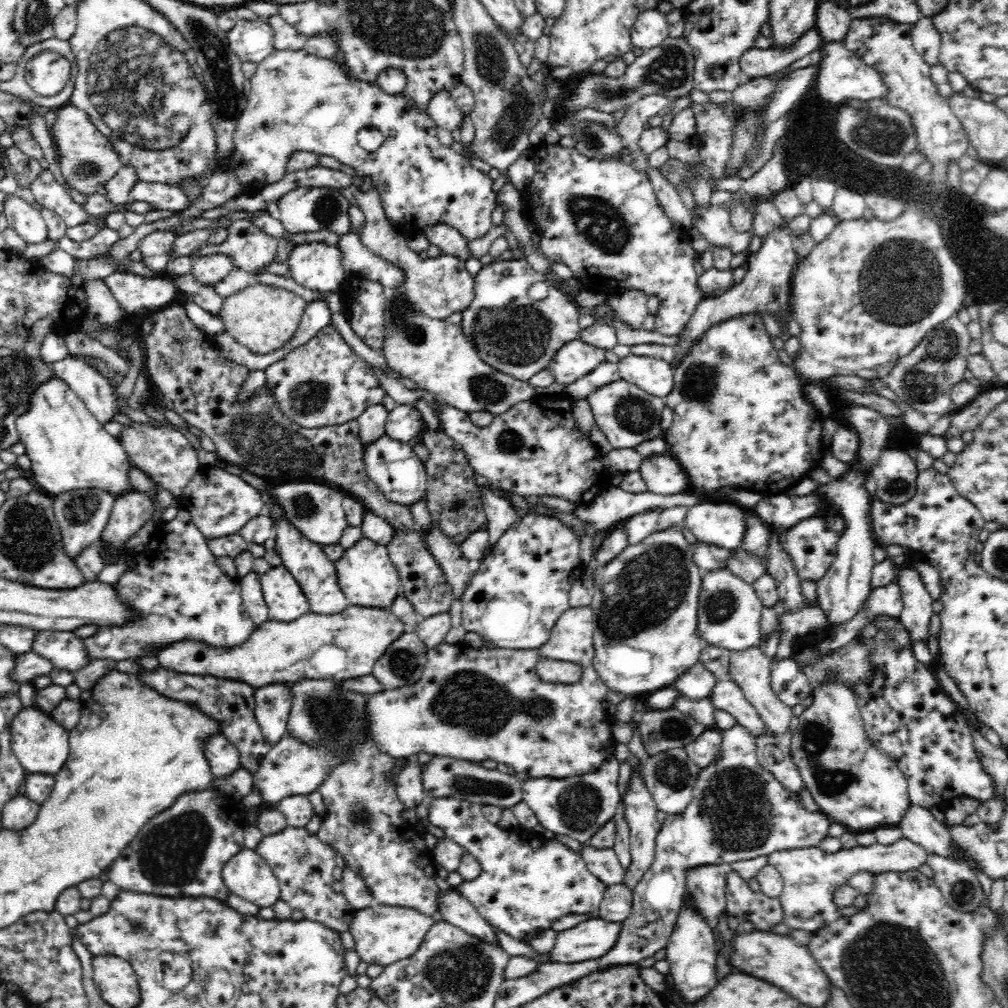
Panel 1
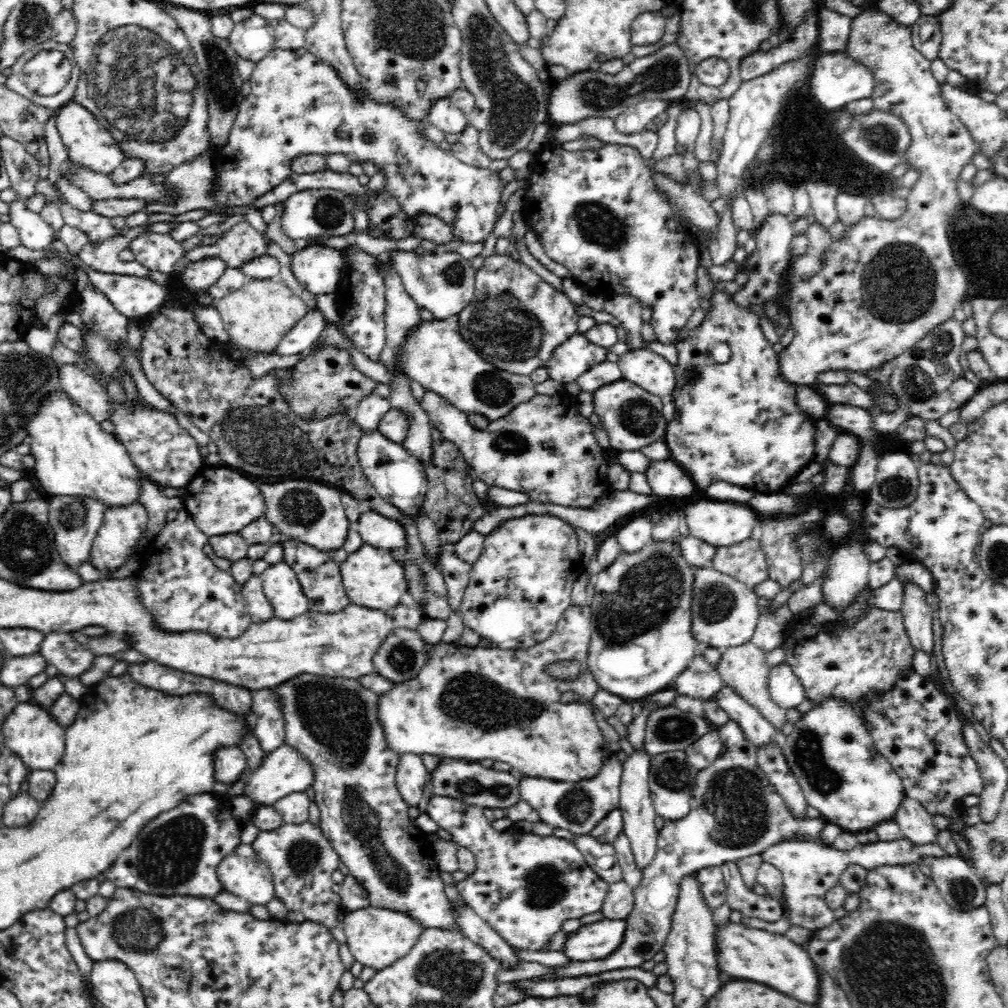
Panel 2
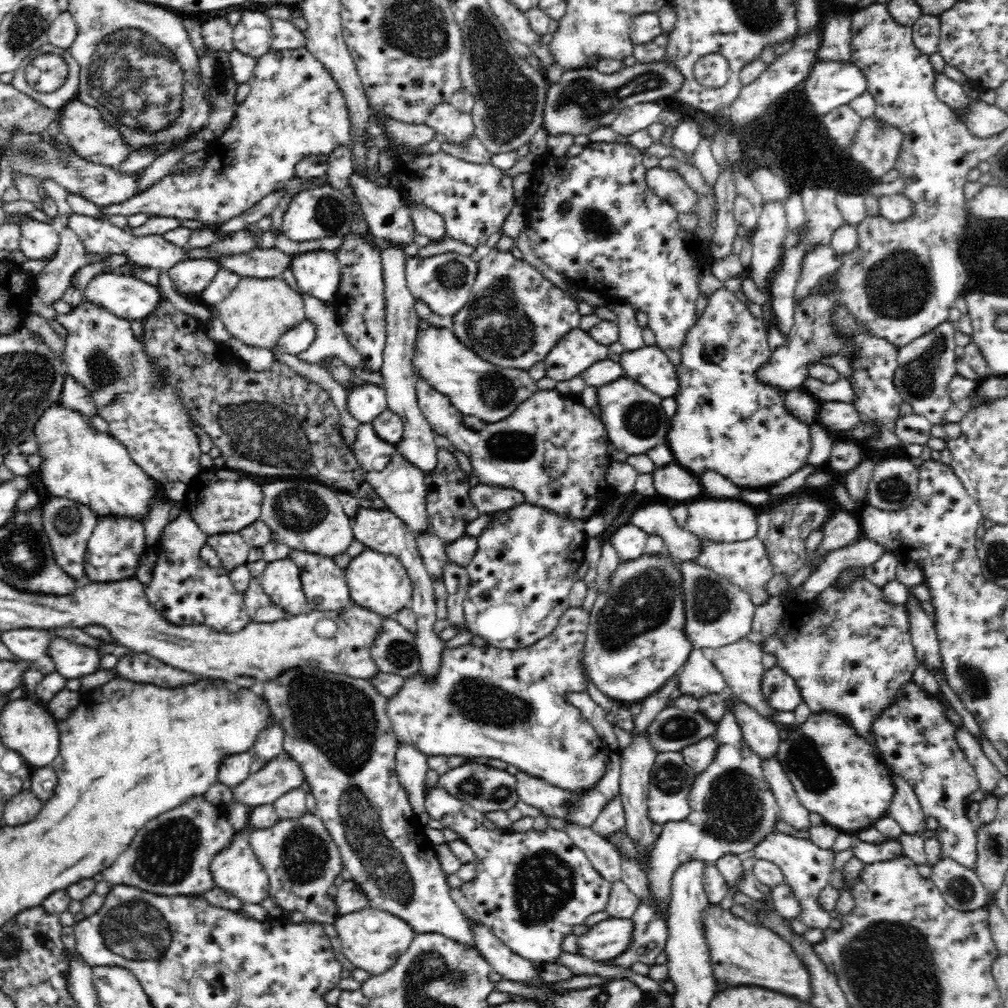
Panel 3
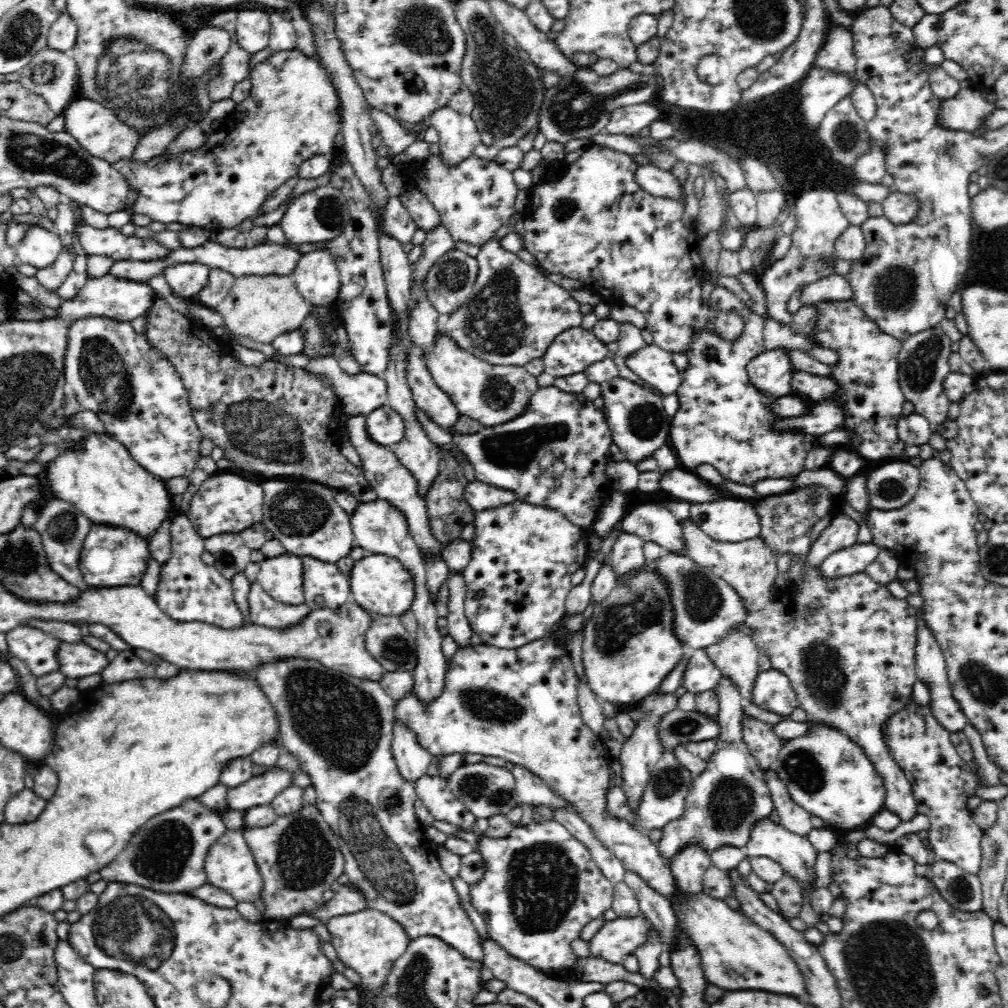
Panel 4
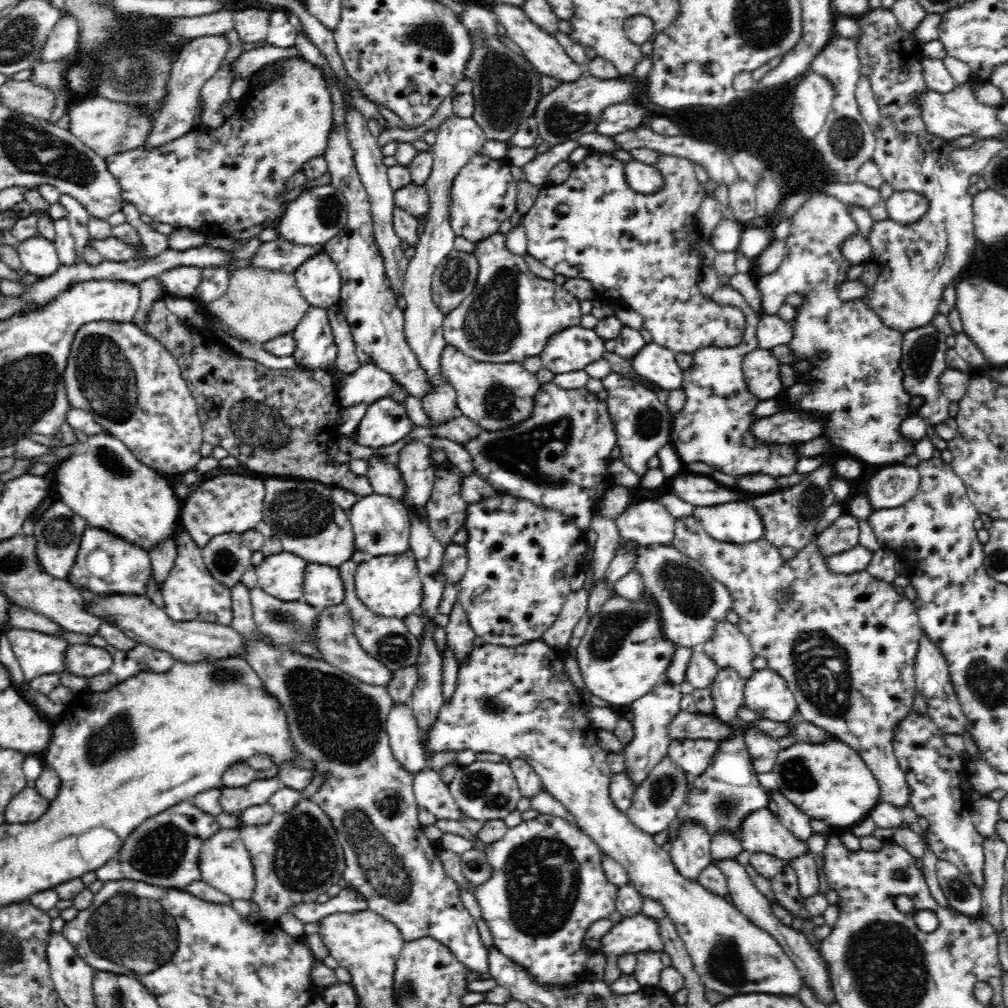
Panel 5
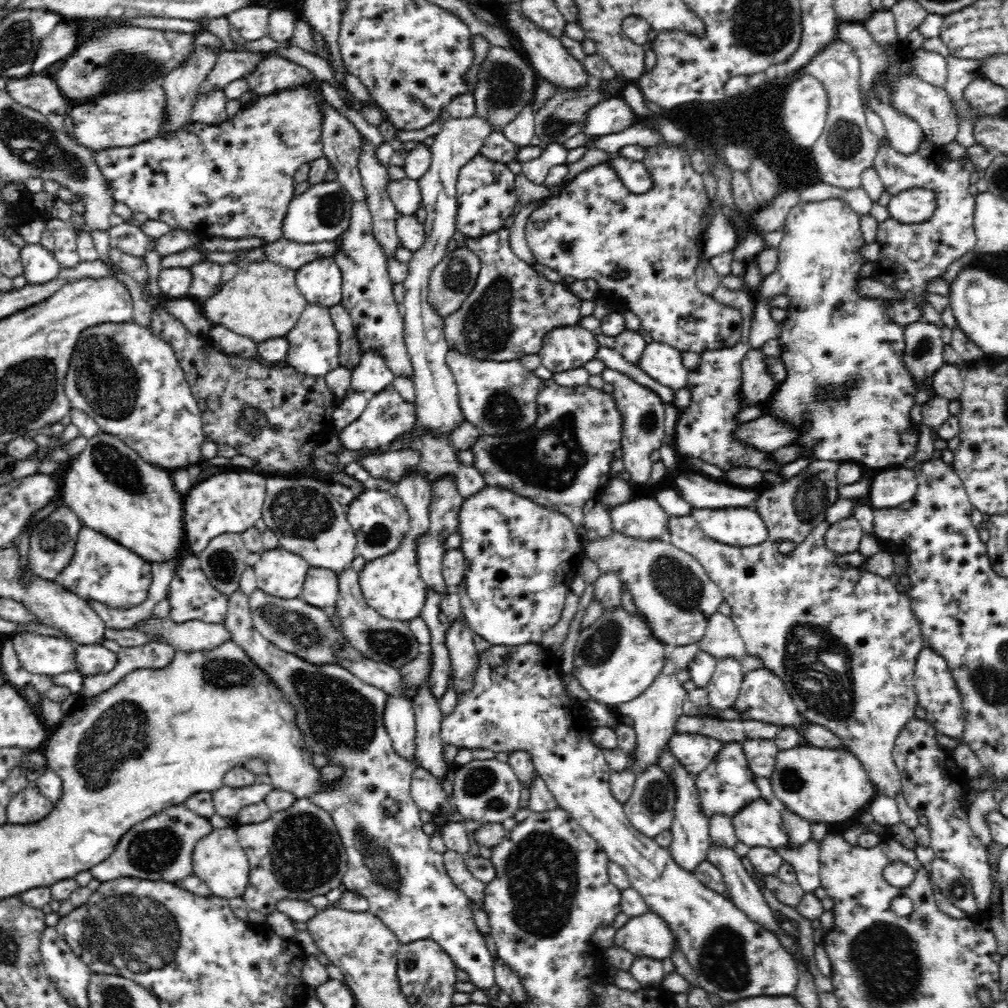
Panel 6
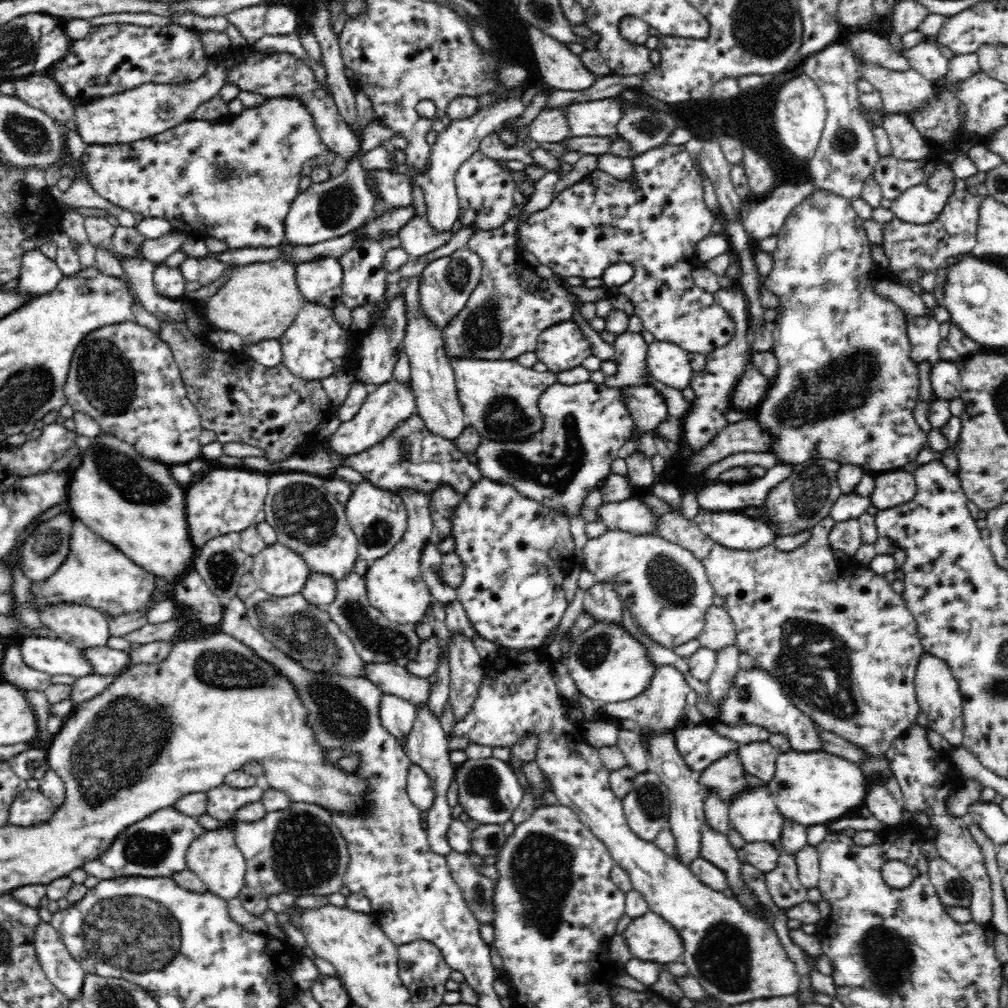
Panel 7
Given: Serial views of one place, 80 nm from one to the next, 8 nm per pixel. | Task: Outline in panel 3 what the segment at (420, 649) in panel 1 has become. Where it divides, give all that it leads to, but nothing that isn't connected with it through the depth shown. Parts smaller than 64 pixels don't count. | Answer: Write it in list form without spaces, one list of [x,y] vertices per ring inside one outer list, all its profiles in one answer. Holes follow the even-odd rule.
[[[389,616],[371,646],[371,655],[378,670],[405,679],[420,672],[416,637],[416,633]]]

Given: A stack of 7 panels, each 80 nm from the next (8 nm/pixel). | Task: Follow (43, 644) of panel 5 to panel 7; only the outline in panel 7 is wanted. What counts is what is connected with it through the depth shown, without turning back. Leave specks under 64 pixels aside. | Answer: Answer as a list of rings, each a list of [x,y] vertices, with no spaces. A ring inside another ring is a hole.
[[[23,637],[18,642],[22,661],[43,673],[70,674],[80,678],[92,674],[92,665],[84,659],[80,648],[58,637]]]

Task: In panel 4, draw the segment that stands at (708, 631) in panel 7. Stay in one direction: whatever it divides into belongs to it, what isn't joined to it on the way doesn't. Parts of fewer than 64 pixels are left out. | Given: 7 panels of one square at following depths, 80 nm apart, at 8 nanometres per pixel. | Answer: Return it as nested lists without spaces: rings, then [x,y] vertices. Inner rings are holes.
[[[741,630],[734,631],[727,639],[709,646],[706,651],[724,678],[730,679],[742,695],[743,708],[746,704],[753,704],[751,690],[760,672],[758,657],[761,654],[752,637]]]

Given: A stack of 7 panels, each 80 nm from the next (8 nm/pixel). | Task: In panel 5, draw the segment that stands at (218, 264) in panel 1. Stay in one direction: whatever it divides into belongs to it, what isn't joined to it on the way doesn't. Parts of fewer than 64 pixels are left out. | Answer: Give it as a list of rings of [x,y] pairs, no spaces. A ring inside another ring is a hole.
[[[175,266],[158,278],[162,280],[170,295],[194,298],[196,289],[203,279],[202,269],[199,266]]]

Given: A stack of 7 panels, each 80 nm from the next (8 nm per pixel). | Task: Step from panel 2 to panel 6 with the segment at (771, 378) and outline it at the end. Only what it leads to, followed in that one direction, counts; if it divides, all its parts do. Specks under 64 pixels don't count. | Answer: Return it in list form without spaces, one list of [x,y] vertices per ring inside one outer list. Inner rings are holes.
[[[720,284],[711,294],[711,297],[719,303],[737,308],[743,316],[743,335],[742,340],[734,346],[734,348],[720,348],[705,351],[700,353],[700,363],[694,370],[689,370],[686,389],[690,391],[691,400],[686,409],[678,412],[677,420],[675,422],[673,445],[678,453],[682,454],[687,459],[700,459],[707,464],[714,464],[722,471],[734,470],[734,468],[756,468],[762,473],[777,473],[786,466],[786,463],[778,462],[773,457],[773,452],[766,452],[765,450],[758,450],[751,444],[743,443],[735,438],[735,430],[742,424],[738,422],[738,414],[746,408],[749,404],[746,402],[746,395],[742,393],[743,373],[741,365],[746,354],[752,350],[750,345],[750,329],[754,314],[755,301],[747,291],[731,290]]]

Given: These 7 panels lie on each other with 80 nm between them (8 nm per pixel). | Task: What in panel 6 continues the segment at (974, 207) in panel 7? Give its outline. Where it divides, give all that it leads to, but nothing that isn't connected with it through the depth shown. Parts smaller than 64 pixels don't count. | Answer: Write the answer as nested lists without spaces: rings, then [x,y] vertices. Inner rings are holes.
[[[887,136],[879,142],[873,160],[873,168],[890,194],[924,188],[936,195],[936,210],[928,220],[918,224],[890,220],[886,225],[880,225],[874,238],[880,247],[876,277],[884,286],[898,291],[896,298],[878,298],[878,301],[884,303],[882,307],[886,309],[888,319],[904,328],[922,321],[923,306],[932,294],[927,286],[934,280],[944,280],[954,260],[972,252],[977,242],[973,225],[975,196],[968,191],[970,174],[978,172],[975,164],[967,153],[959,158],[950,157],[944,152],[944,146],[934,142],[925,141],[921,148],[912,154],[902,154],[893,148]]]

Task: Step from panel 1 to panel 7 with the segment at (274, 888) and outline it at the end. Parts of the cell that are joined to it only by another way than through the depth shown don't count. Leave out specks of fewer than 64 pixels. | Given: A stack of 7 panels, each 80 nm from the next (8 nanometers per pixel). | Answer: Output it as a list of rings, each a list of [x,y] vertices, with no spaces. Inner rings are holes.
[[[219,828],[204,832],[203,836],[190,844],[186,861],[187,868],[204,882],[211,894],[227,901],[239,897],[246,880],[247,863],[244,854],[236,845],[232,830]]]

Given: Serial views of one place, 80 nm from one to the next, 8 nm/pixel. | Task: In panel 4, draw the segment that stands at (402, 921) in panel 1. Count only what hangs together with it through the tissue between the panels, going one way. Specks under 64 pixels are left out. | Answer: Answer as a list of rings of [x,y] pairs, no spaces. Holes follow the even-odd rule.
[[[372,908],[332,917],[327,922],[327,929],[332,935],[331,943],[340,960],[346,967],[360,974],[358,987],[361,990],[373,990],[373,992],[378,992],[382,988],[388,972],[394,967],[396,960],[406,952],[408,943],[411,941],[400,922],[385,912]]]

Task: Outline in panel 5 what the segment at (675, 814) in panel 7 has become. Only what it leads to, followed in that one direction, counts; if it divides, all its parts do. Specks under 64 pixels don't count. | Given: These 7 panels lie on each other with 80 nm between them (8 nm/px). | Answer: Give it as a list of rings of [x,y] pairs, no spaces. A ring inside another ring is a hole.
[[[686,824],[680,828],[678,838],[669,846],[668,852],[676,871],[685,880],[699,882],[704,868],[713,865],[711,836],[699,824]]]

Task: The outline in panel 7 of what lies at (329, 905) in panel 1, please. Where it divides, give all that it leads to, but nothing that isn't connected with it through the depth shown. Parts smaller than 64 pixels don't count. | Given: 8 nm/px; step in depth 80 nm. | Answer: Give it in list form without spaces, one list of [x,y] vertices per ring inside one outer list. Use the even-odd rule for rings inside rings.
[[[292,801],[288,808],[268,812],[262,820],[252,823],[238,821],[234,828],[234,837],[238,849],[246,858],[246,880],[239,898],[250,916],[254,914],[260,917],[269,910],[268,898],[274,894],[290,894],[296,899],[310,895],[328,896],[338,893],[343,886],[344,874],[349,864],[347,843],[324,807]]]

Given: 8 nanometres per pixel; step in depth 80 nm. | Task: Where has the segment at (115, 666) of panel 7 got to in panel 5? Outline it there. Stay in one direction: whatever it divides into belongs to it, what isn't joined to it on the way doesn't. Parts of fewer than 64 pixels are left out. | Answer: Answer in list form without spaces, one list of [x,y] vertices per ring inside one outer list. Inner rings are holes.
[[[70,643],[64,652],[64,671],[74,676],[93,677],[106,672],[112,666],[112,658],[105,648]]]

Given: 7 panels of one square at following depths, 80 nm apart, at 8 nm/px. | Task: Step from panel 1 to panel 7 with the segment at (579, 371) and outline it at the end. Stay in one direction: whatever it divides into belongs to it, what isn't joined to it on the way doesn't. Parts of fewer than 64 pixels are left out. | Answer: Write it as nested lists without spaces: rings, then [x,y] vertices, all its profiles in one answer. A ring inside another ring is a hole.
[[[572,320],[555,324],[540,334],[535,354],[549,371],[558,374],[583,366],[584,360],[592,355],[592,345],[581,326]]]

